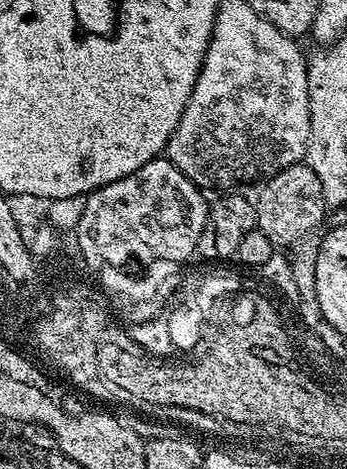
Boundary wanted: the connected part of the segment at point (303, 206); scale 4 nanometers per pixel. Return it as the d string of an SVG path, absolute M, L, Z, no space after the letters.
M308 164L283 168L278 174L264 179L261 188L261 195L255 198L257 229L263 232L263 236L267 236L267 240L271 240L273 247L289 248L305 234L313 234L321 221L326 221L327 205L323 185L319 182L319 176L311 172Z

